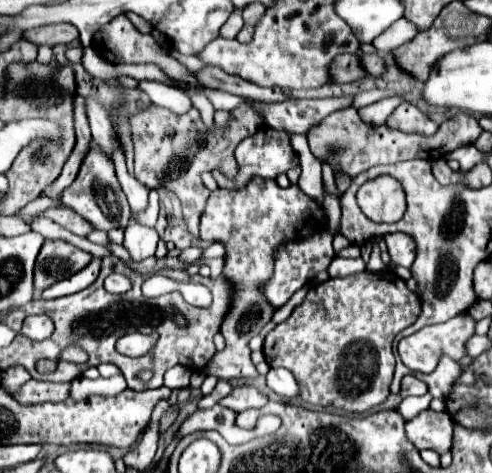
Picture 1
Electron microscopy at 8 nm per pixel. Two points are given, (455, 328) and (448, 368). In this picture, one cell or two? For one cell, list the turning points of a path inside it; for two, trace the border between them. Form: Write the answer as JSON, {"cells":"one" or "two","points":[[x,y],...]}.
{"cells":"two","points":[[413,372],[420,372],[423,374],[432,373],[438,366],[441,356],[450,356],[452,359],[458,361]]}

